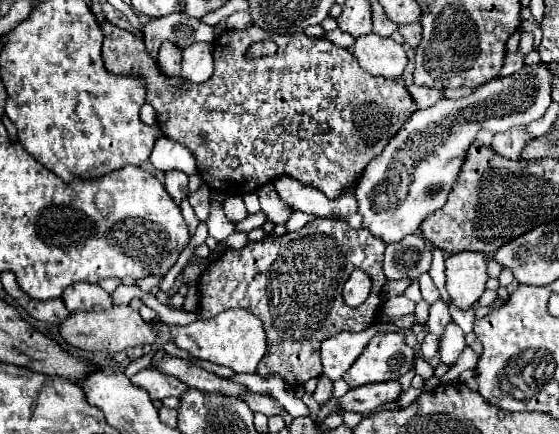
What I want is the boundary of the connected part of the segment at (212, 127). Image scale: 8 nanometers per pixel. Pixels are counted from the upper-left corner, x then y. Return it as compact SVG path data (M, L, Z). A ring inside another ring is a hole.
M103 23L103 63L105 69L113 75L137 75L145 77L145 101L149 101L157 113L157 125L163 135L185 145L197 159L197 169L203 181L213 189L225 195L231 193L251 193L261 185L289 175L303 185L311 185L325 193L329 199L337 199L355 187L361 179L365 167L381 155L385 143L401 129L401 123L417 111L417 105L411 97L403 79L385 79L375 77L363 71L349 49L333 45L325 37L307 37L305 33L297 35L269 35L257 25L251 25L247 31L225 31L213 43L215 71L205 83L189 83L181 77L167 77L159 71L155 59L147 53L143 39L133 33L119 29L111 23ZM271 39L279 43L279 49L271 57L247 59L247 47L255 41Z

